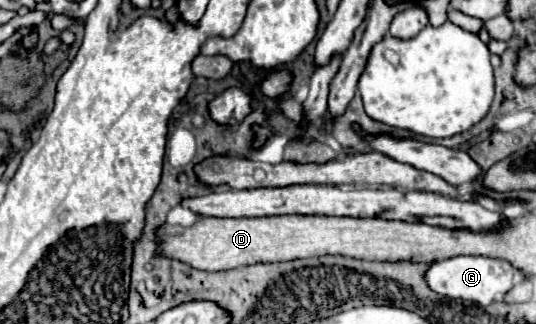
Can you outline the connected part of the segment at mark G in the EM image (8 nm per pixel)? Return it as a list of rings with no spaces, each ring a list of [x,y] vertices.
[[[452,257],[434,261],[424,271],[424,279],[428,287],[444,297],[450,299],[464,299],[474,301],[476,305],[490,305],[498,295],[504,295],[514,285],[516,269],[502,259],[490,259],[490,257]]]

